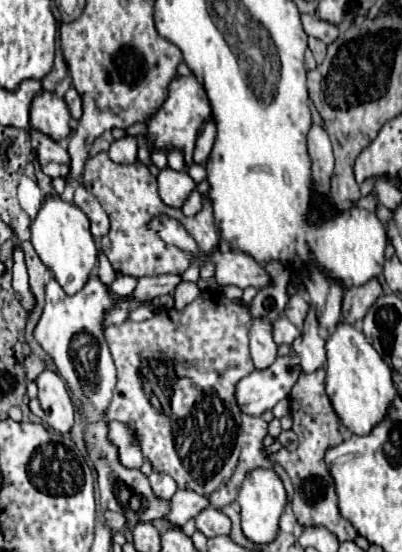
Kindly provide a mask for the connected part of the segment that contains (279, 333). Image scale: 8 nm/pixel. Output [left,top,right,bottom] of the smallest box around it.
[273,316,299,344]

